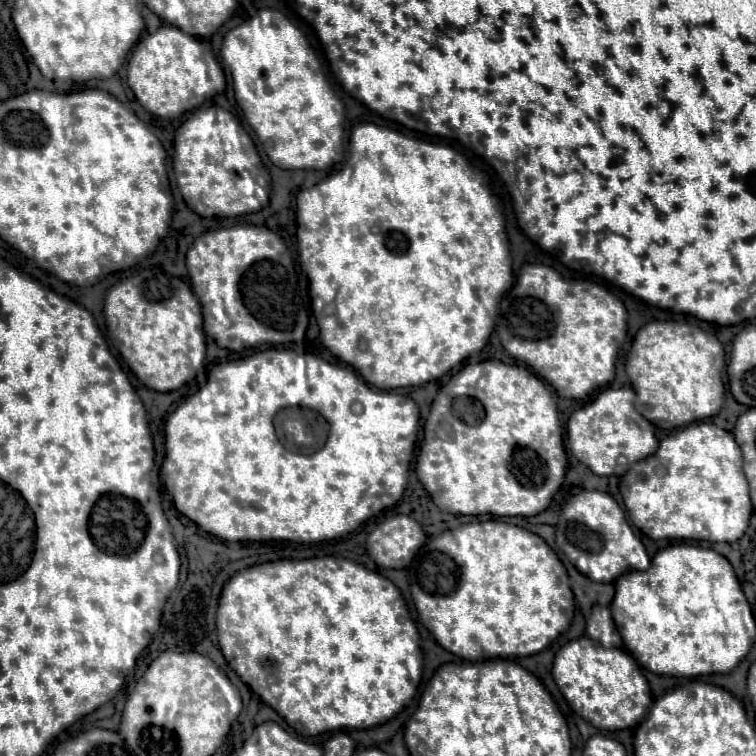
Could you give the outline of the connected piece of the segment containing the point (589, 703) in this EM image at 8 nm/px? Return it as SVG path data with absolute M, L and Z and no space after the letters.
M588 636L568 642L556 654L552 676L572 710L600 730L636 728L652 704L648 682L636 660L620 648L604 648Z

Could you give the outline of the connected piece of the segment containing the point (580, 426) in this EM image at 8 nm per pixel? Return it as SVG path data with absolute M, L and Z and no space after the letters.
M630 386L618 390L606 388L592 404L576 410L570 416L568 450L594 474L622 476L634 462L656 452L658 440L654 436L654 426L638 414L638 410L634 408L634 398L636 394Z

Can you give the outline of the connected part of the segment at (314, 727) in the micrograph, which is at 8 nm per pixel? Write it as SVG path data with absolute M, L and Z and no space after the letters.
M346 558L276 560L236 572L222 590L216 630L220 650L236 674L302 736L380 726L412 700L420 684L420 636L400 590L382 574Z

